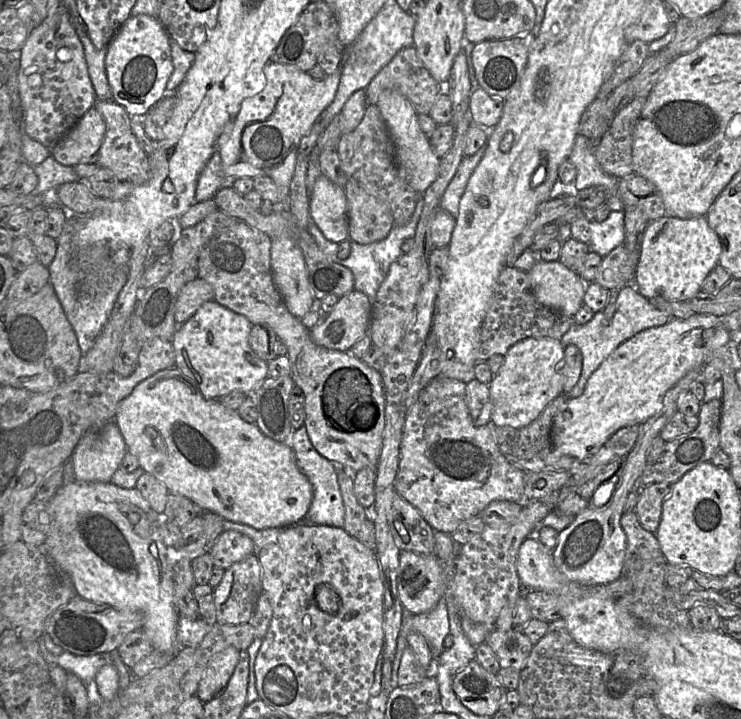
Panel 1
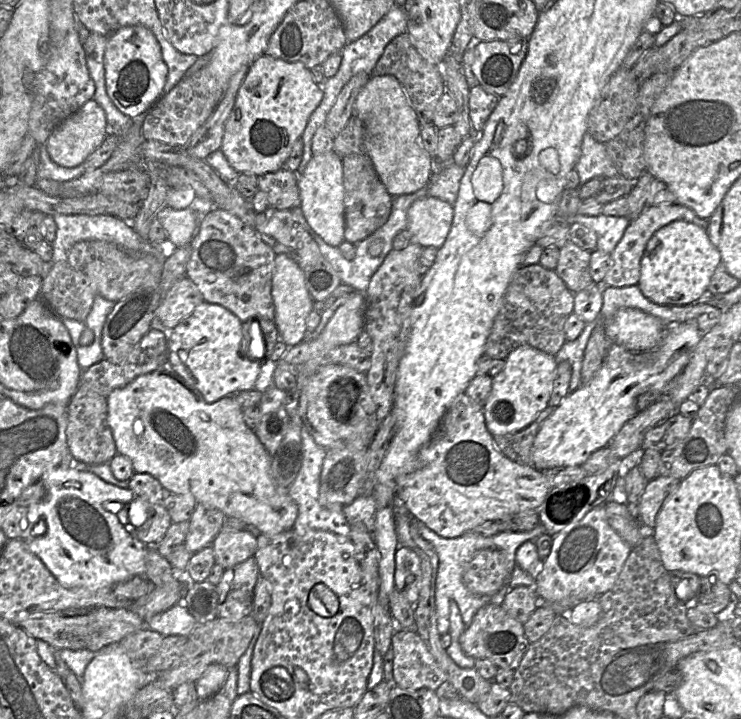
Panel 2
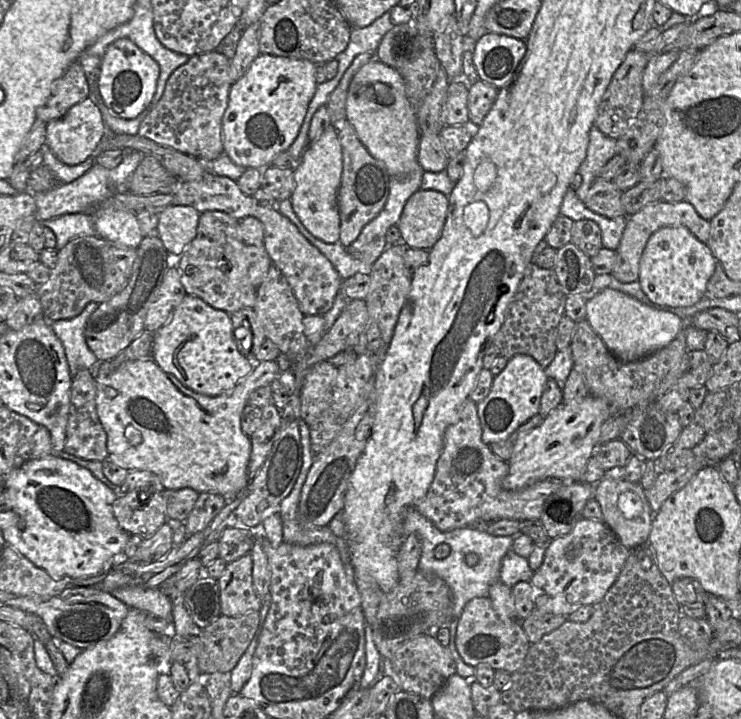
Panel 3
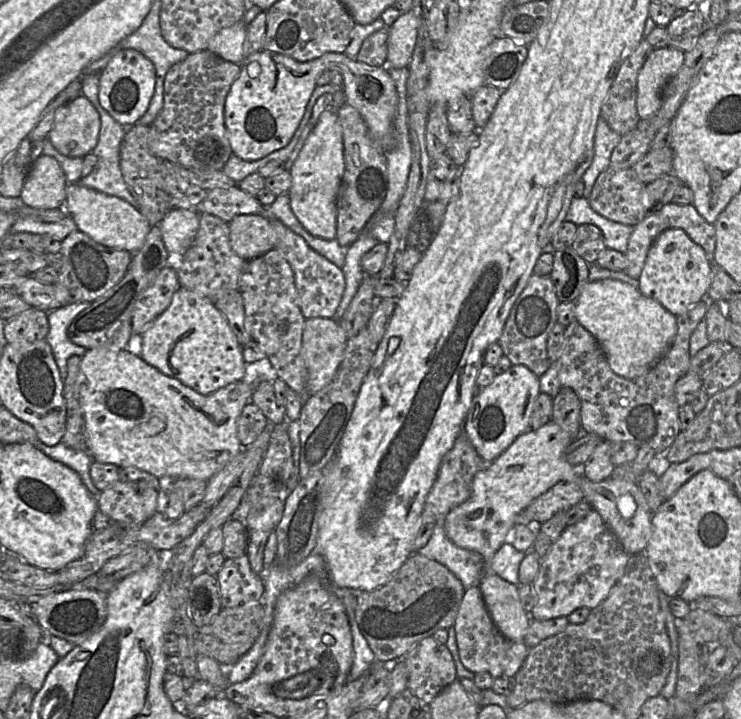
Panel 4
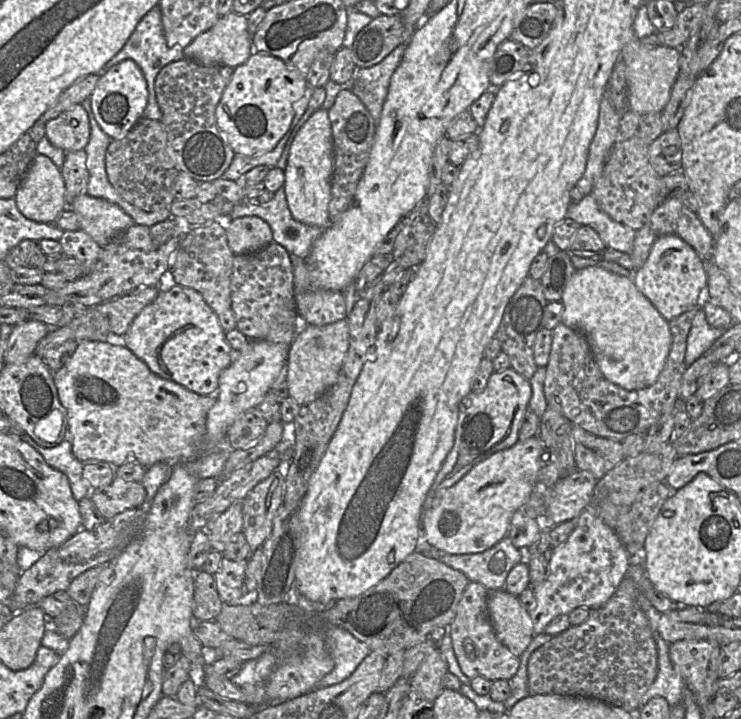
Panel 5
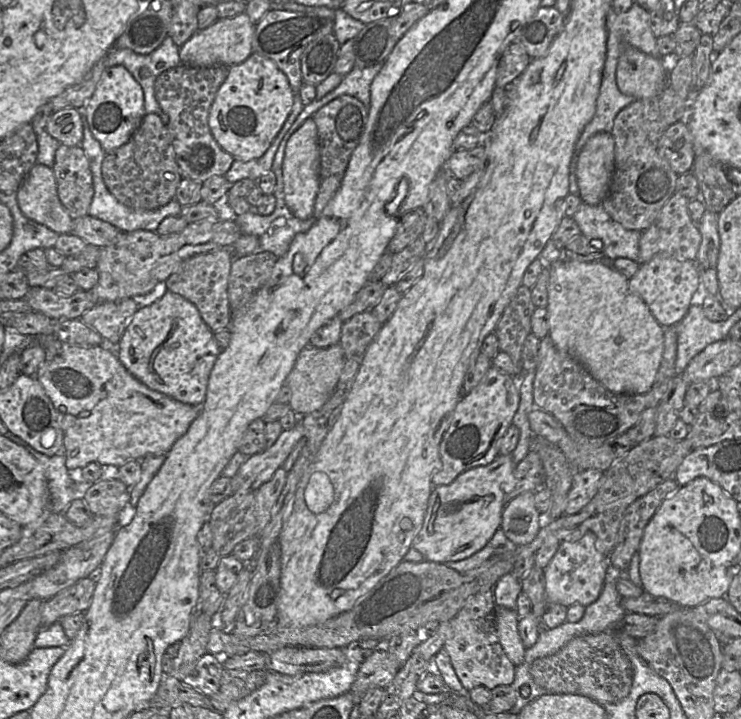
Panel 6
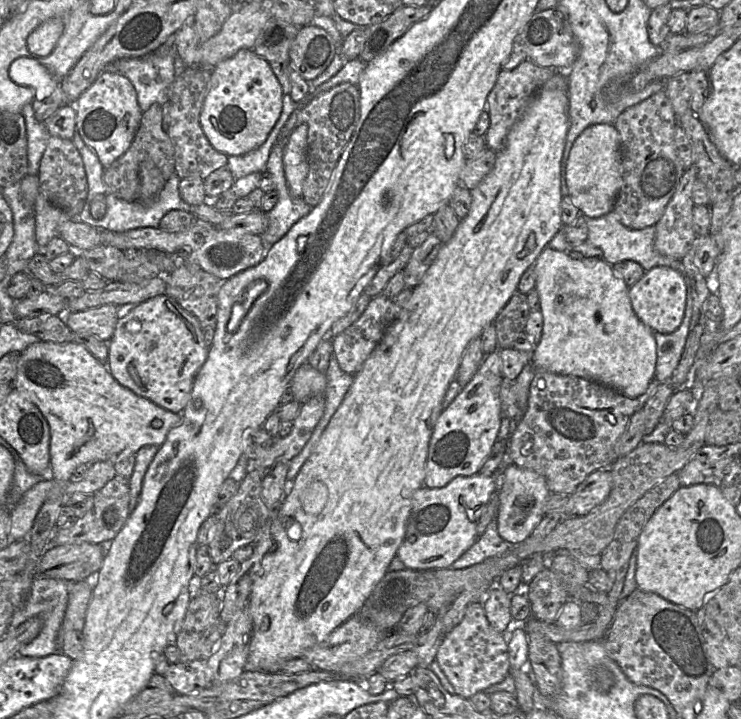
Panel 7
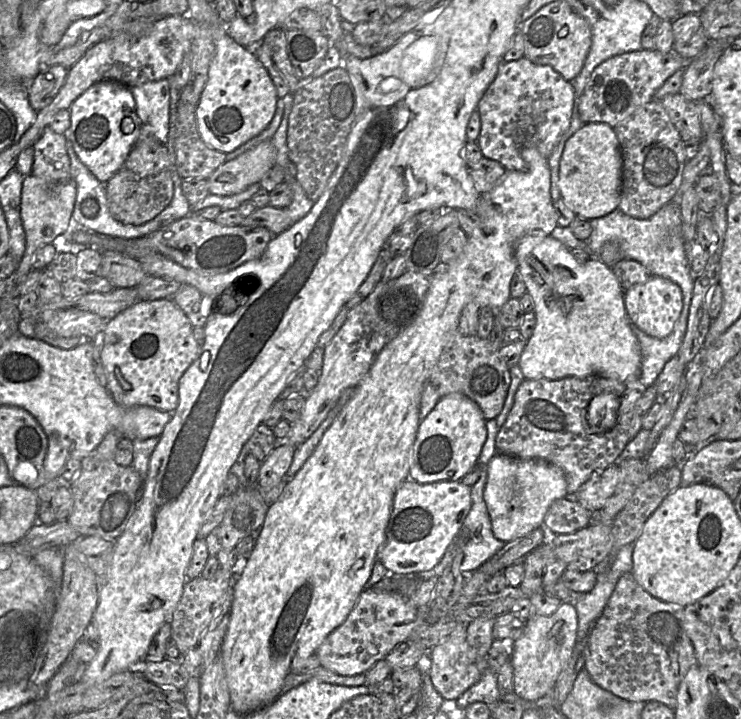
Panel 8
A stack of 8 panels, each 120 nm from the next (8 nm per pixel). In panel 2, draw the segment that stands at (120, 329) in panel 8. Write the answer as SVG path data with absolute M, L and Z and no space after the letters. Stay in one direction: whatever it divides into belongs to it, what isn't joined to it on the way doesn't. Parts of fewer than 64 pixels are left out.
M202 301L173 329L168 330L168 366L192 385L207 403L242 390L255 389L261 363L249 358L241 349L242 321L222 305Z

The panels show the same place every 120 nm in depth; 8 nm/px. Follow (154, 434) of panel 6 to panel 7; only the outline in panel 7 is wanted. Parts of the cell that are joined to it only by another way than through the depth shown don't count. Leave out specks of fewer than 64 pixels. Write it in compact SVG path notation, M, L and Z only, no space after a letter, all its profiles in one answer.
M39 341L20 352L17 372L12 383L24 390L46 418L50 429L50 469L55 482L71 481L76 469L84 463L112 460L122 452L136 453L145 445L161 446L169 431L179 425L181 413L166 410L118 383L106 363L97 360L83 345Z

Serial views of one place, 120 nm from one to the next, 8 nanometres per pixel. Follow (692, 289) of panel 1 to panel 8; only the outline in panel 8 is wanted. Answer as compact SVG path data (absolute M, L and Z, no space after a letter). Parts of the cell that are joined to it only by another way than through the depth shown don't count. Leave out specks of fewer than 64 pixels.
M651 276L643 284L638 284L624 293L625 309L630 321L645 334L663 339L672 333L683 308L680 287L669 279Z

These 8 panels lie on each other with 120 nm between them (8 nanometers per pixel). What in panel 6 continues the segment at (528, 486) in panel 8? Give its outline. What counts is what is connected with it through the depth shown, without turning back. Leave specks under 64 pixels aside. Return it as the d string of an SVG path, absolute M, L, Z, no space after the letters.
M524 492L504 508L500 529L517 546L532 542L540 529L540 513L535 506L535 492Z

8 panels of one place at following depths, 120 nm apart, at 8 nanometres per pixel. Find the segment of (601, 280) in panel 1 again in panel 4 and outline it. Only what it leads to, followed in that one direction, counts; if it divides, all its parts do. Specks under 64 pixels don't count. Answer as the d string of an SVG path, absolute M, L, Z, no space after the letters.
M670 202L657 209L651 210L646 217L633 227L633 231L628 241L627 266L624 272L631 278L638 279L649 251L650 246L658 235L668 228L681 228L689 238L696 244L700 245L708 256L711 256L715 250L716 231L714 225L708 223L696 210L693 204L681 205Z

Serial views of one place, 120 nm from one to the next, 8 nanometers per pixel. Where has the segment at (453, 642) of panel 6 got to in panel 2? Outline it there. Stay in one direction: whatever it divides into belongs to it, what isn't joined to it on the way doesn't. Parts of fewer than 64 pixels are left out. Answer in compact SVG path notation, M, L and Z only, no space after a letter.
M489 603L476 612L471 624L460 636L460 646L466 655L475 660L487 659L498 668L515 671L526 654L530 642L522 623L509 615L503 606Z

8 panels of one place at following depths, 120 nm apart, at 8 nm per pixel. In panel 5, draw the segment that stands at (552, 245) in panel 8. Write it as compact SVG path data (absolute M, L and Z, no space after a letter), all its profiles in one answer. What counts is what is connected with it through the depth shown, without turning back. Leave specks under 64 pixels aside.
M599 266L577 270L563 292L561 303L564 306L561 323L586 337L594 359L608 381L628 391L644 389L656 382L671 348L669 322L638 290L632 276L619 275Z

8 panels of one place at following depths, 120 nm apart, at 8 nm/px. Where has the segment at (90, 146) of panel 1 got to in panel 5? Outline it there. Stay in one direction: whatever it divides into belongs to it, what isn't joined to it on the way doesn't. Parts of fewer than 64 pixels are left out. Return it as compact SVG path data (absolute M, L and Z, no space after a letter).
M82 104L71 105L45 123L45 136L65 152L84 150L90 135L89 116Z

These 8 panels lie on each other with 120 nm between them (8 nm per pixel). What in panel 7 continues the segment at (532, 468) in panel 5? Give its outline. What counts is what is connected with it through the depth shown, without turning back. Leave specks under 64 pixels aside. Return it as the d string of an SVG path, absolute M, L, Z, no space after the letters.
M479 473L457 476L442 488L422 486L417 489L411 497L411 511L406 522L405 537L396 557L407 569L449 568L479 538L477 524L491 495L496 491L497 484L492 476Z

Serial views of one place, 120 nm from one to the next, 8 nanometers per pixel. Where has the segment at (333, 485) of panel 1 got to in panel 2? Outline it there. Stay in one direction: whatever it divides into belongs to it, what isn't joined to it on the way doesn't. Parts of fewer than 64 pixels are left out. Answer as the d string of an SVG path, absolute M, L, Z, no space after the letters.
M304 425L301 427L301 441L302 464L296 479L288 489L288 495L298 506L298 516L293 529L323 530L349 537L351 527L343 512L346 505L338 503L323 505L319 500L320 475L327 449L315 442Z

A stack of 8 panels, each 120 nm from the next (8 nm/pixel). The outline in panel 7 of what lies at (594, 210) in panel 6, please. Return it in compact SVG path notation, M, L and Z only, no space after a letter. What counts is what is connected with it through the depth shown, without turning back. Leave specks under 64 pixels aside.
M611 211L599 218L585 218L588 227L587 242L602 250L602 257L609 264L614 265L622 261L632 260L648 271L653 267L665 266L682 271L682 262L660 254L654 247L655 226L643 229L629 229L625 227Z

